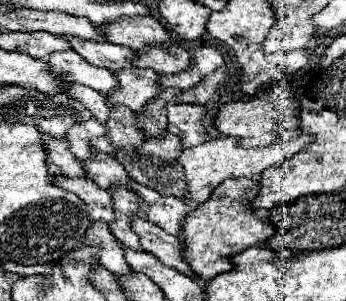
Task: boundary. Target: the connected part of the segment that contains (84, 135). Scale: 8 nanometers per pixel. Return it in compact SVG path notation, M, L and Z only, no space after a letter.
M90 118L90 120L70 128L70 132L66 134L66 140L70 144L70 150L74 150L74 156L78 156L80 160L86 160L86 158L90 158L90 152L92 152L90 140L104 136L104 134L106 134L106 128L102 124L98 124L98 120Z

